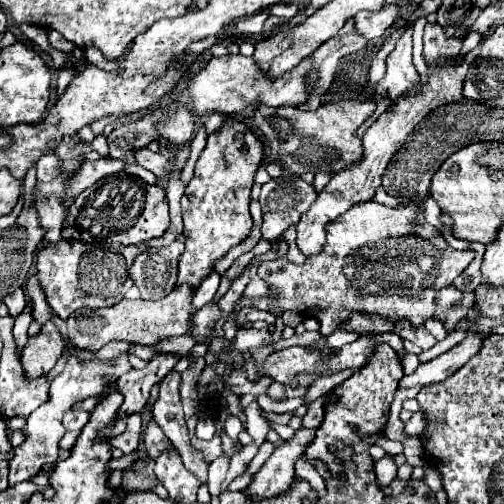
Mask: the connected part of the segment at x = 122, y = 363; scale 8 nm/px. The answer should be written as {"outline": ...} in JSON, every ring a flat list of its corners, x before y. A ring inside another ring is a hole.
{"outline":[[121,354,113,360,101,362,101,360,91,360,91,362,81,362,75,356,67,356,67,366,65,370,51,382,49,386,49,400,43,402,37,410,33,410,27,418,25,424,25,442,21,446,15,448,13,458,9,462,9,486,29,480,31,476,35,476,43,464,55,464,57,462,57,452,59,452,59,440,65,434,65,428,61,424,63,414,67,410,71,410,71,406,83,398,89,396,99,396,103,392,103,378,107,378,107,374,115,374,117,378,125,372,129,372,133,366,129,364,127,354],[111,366,115,366,115,370,111,370]]}

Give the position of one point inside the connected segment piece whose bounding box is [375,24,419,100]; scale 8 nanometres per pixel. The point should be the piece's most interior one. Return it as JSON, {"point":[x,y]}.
{"point":[401,74]}

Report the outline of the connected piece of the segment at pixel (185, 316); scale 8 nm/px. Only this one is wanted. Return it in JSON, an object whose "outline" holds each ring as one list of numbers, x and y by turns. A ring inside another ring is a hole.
{"outline":[[179,286,165,298,157,302,149,300,121,300,107,310,77,310,69,316,69,328,73,330,73,346,101,350,113,340,129,340,145,346,153,346,163,338,183,336,189,330,191,320,191,298,193,290,189,286]]}

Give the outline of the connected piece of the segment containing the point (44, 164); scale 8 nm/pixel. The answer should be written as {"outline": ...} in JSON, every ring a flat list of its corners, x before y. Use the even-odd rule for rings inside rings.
{"outline":[[53,153,42,156,37,162,37,181,50,182,58,177,58,156]]}

